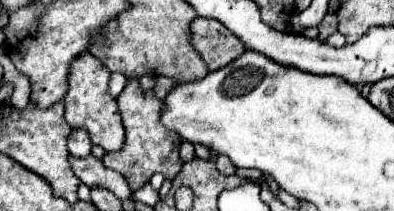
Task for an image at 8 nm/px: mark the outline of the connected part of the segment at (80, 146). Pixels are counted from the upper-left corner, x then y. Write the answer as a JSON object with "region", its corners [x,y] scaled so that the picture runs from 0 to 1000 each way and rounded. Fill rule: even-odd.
{"region":[[[211,602],[180,611],[180,640],[170,649],[170,706],[185,744],[221,744],[231,735],[231,668],[226,630],[216,630]]]}

